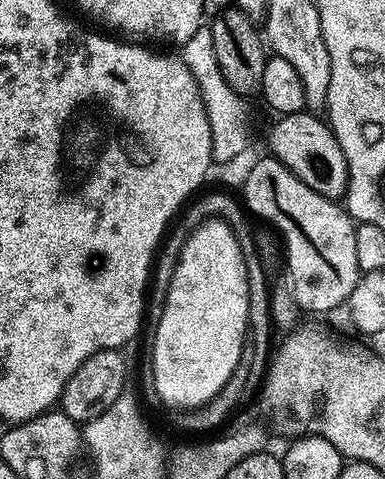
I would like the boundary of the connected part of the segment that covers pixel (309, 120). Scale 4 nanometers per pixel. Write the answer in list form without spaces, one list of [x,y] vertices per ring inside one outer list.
[[[303,110],[291,116],[275,119],[274,129],[270,132],[269,155],[285,168],[289,168],[292,174],[296,174],[300,182],[312,186],[316,194],[337,201],[345,197],[348,182],[344,150],[340,150],[340,142],[334,137],[334,131],[331,130],[329,123],[325,119],[317,120],[314,116],[317,115]]]

